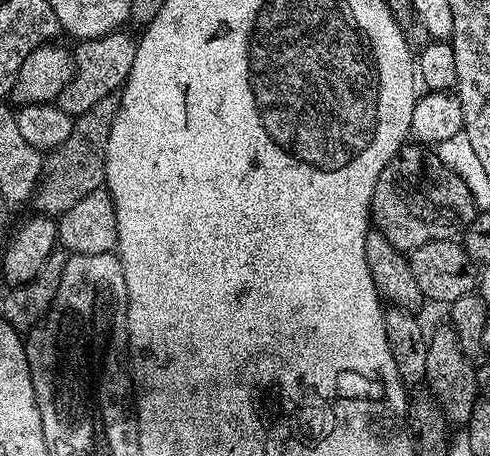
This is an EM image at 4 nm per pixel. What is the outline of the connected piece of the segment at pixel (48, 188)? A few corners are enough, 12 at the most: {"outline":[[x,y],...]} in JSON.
{"outline":[[103,97],[44,156],[31,200],[59,217],[105,187],[107,137],[121,104]]}

